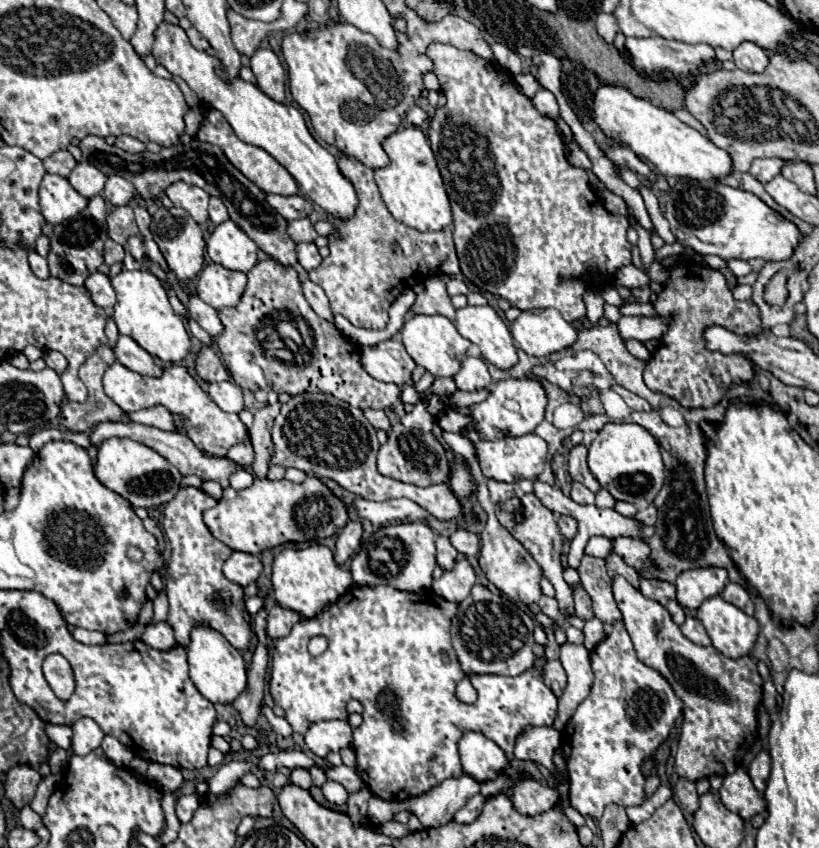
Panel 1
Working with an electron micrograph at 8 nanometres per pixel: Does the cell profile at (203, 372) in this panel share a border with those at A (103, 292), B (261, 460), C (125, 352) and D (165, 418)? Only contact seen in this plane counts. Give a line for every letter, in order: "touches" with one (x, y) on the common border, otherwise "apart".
A: apart
B: apart
C: apart
D: apart

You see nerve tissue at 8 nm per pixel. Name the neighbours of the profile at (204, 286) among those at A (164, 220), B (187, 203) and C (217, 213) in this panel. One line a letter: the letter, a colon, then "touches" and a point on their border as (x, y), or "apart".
A: touches (200, 271)
B: apart
C: apart

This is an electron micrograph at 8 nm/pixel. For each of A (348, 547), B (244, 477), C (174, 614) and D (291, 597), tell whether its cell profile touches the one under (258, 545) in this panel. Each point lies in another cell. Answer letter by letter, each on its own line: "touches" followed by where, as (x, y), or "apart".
A: touches (341, 528)
B: touches (244, 487)
C: touches (211, 531)
D: touches (311, 542)

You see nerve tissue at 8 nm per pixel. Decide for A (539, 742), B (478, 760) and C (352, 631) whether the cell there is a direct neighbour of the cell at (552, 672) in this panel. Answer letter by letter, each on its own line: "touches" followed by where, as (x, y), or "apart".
A: apart
B: apart
C: touches (547, 686)

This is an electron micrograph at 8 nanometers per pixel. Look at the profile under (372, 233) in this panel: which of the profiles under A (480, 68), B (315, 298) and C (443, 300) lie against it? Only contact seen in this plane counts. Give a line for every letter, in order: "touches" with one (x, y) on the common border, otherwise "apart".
A: touches (455, 249)
B: touches (324, 292)
C: touches (437, 274)

